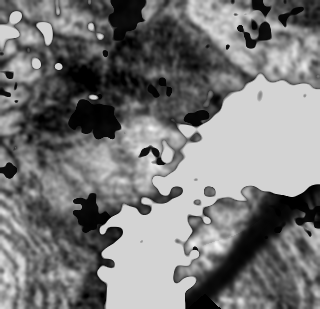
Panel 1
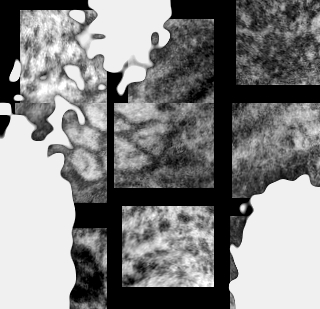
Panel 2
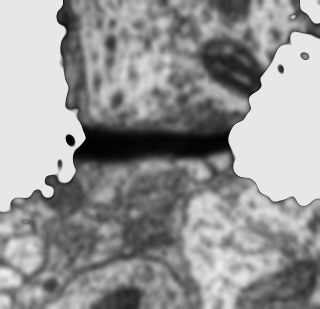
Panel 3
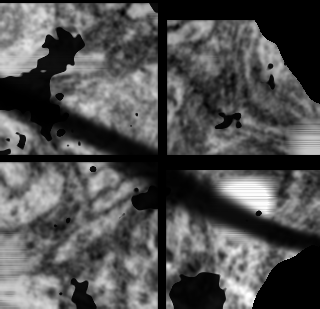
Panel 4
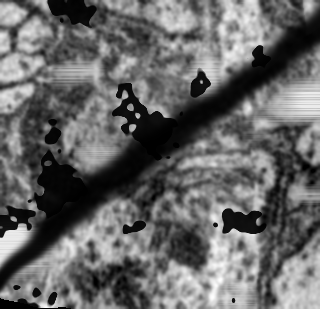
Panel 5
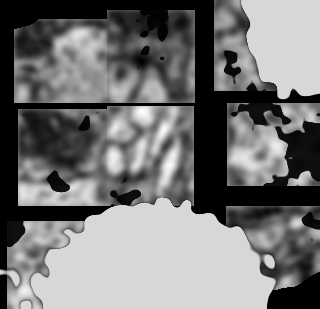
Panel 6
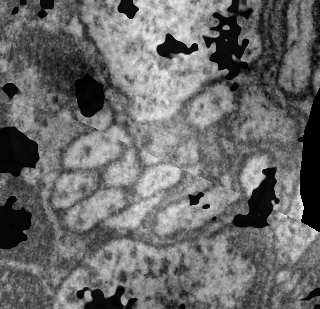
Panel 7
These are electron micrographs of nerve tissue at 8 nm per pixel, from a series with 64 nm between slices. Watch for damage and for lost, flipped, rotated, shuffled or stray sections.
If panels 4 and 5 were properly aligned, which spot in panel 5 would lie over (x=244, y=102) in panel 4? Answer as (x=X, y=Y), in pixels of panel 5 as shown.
(x=15, y=198)

